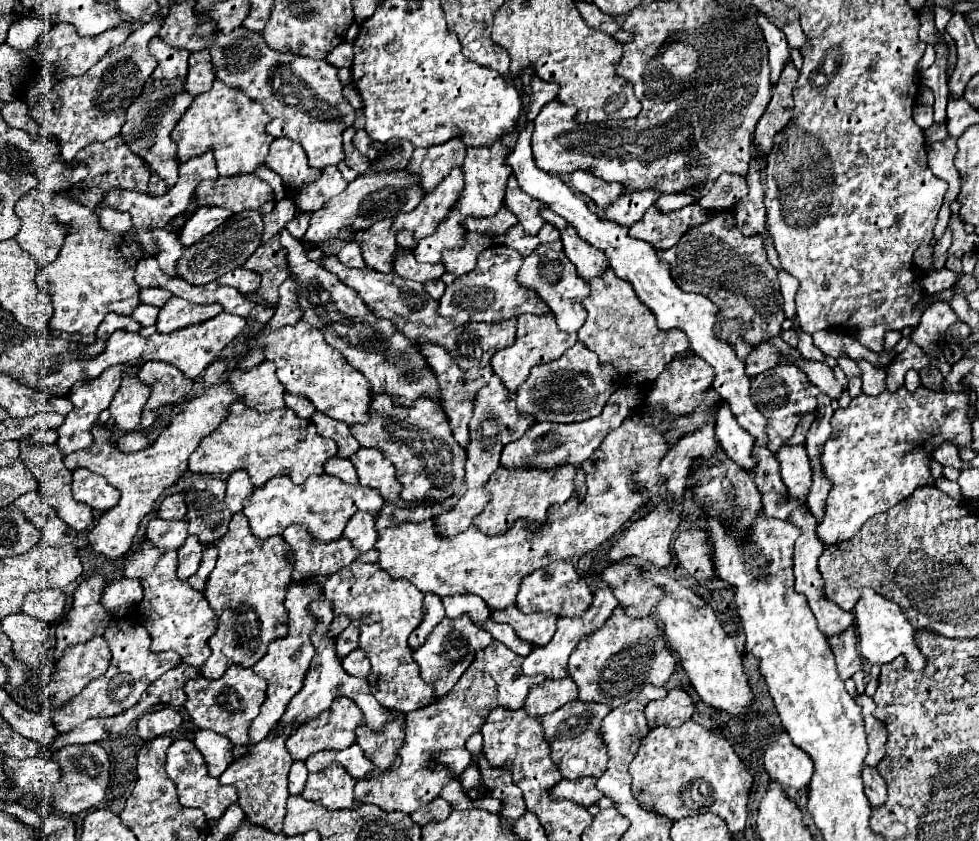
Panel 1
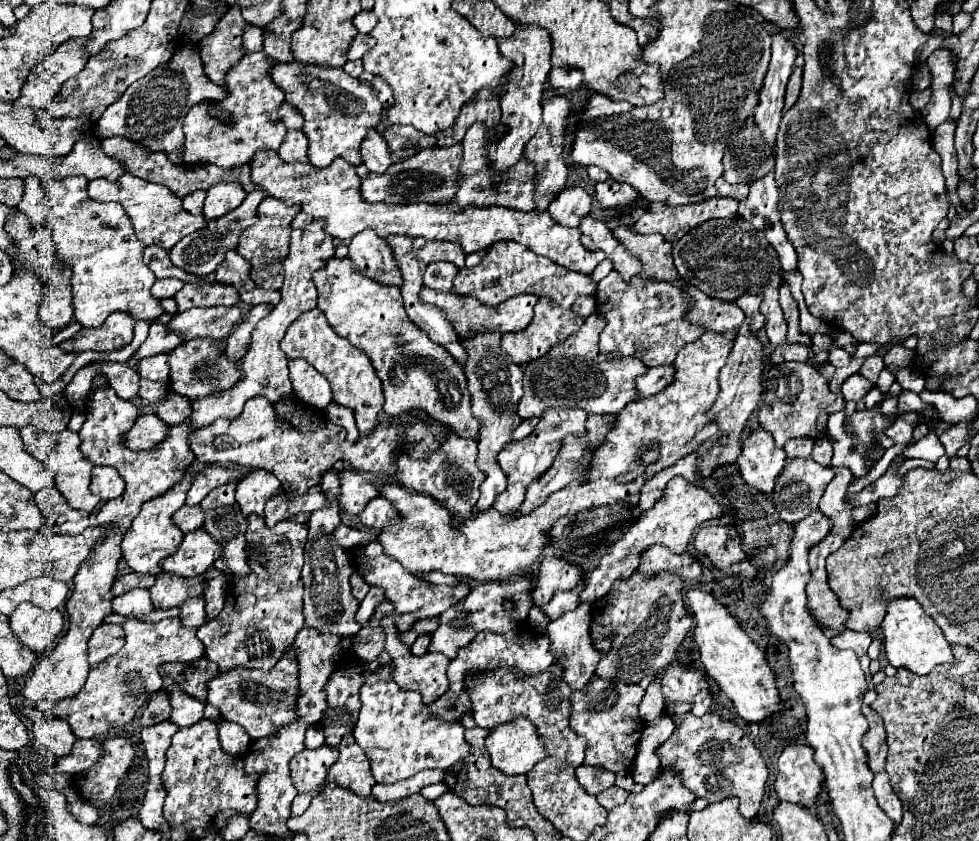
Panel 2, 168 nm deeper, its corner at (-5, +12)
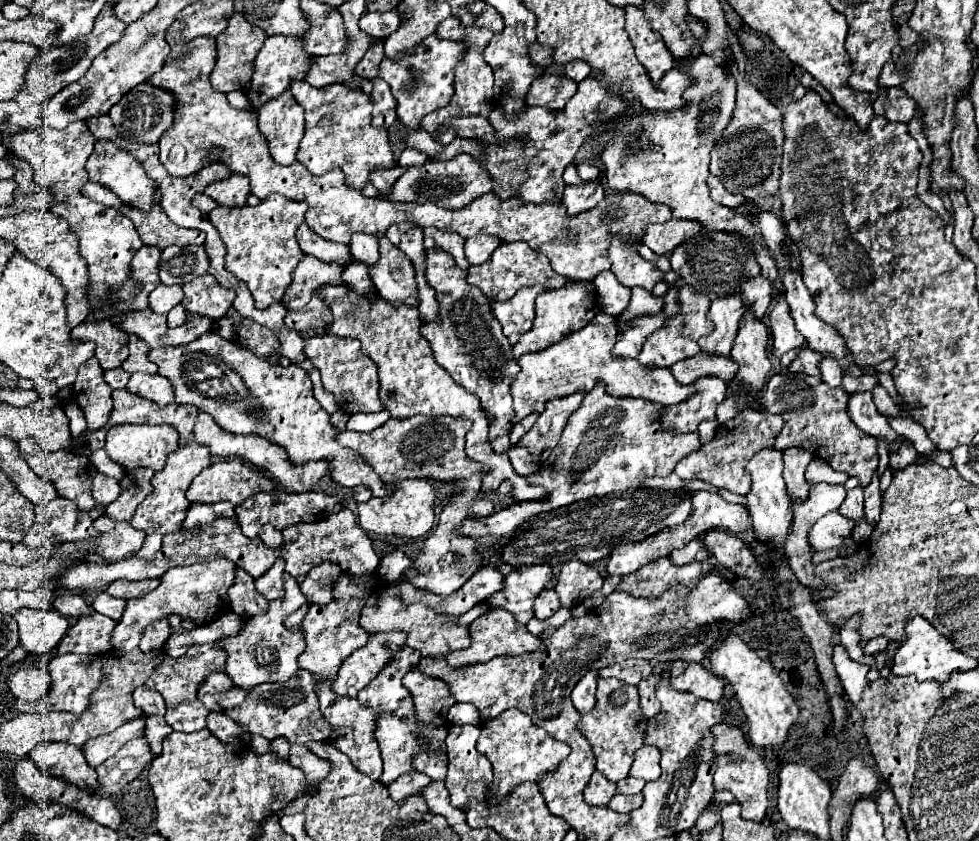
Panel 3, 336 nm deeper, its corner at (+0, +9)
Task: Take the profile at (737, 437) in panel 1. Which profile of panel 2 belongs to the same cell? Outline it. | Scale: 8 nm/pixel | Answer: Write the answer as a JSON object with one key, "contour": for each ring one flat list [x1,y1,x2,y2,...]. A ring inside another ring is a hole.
{"contour":[[767,430,751,432,743,442,743,452,737,458,739,472,743,480,771,498,775,488,775,478,785,468,785,450,775,446]]}

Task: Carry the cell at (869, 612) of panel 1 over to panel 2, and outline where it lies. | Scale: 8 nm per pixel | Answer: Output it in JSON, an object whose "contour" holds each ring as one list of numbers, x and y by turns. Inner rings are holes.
{"contour":[[901,598,889,602,889,610,881,624,881,630,885,636,883,642,887,650,887,660,893,668,905,668,923,676,929,674,935,666,955,660,951,644,945,640,941,628,923,612,921,604,913,598]]}

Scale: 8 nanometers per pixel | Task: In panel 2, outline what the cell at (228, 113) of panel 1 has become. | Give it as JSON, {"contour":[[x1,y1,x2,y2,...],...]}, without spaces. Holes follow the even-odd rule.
{"contour":[[251,52,229,70,225,84,229,88,229,96,219,102,219,106,225,108,231,116,229,124,223,124,217,118,209,116,209,102,201,102,189,110,183,124,183,158,187,164,203,162,215,164,219,168,233,168,239,164,247,164,259,150,279,150,279,144,285,138,285,126,277,116,277,110,283,104,283,90,279,90,279,86,275,86,269,76,269,68,275,64,277,60,273,60,265,52]]}

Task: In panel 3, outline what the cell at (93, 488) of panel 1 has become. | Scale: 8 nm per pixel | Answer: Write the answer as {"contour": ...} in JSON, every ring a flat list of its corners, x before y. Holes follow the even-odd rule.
{"contour":[[96,473,94,483,92,483,92,495,100,505,108,505,120,495,120,485,114,477,106,477,102,473]]}

